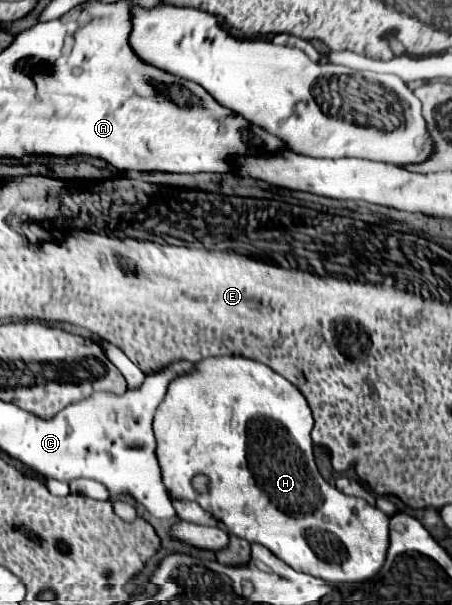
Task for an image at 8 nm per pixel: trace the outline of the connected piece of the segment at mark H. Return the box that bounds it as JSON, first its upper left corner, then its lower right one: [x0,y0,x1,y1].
[152,355,390,583]

